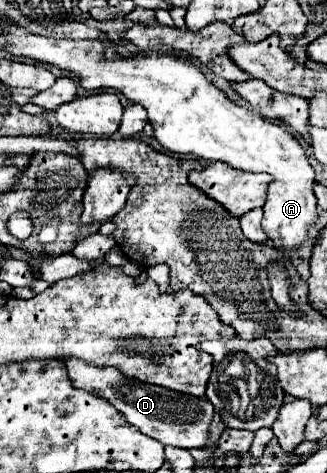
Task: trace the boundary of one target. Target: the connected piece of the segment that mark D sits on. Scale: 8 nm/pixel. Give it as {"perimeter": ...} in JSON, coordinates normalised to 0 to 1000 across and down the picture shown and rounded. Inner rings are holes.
{"perimeter":[[[199,759],[193,767],[199,767],[199,776],[211,784],[211,797],[217,797],[229,818],[291,827],[297,835],[315,835],[431,915],[492,932],[498,941],[529,941],[529,945],[554,945],[554,949],[602,949],[602,945],[633,941],[639,899],[651,890],[657,860],[627,839],[609,844],[609,839],[590,839],[590,835],[535,831],[523,822],[498,822],[498,818],[456,814],[456,810],[437,810],[437,805],[419,805],[419,801],[394,801],[346,776],[303,780],[303,776],[266,772],[242,759]]]}

